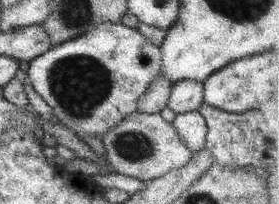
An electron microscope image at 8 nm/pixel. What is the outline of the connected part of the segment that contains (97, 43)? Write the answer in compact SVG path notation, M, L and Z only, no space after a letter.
M104 22L91 30L70 39L66 43L53 46L47 52L29 62L27 77L34 91L54 109L54 115L62 126L70 129L80 139L84 135L100 135L113 129L128 115L137 112L137 102L146 92L148 85L160 75L162 55L160 46L154 45L141 32L122 22Z

